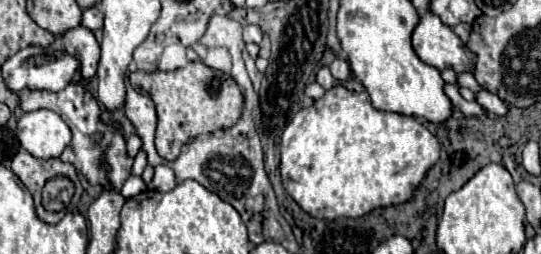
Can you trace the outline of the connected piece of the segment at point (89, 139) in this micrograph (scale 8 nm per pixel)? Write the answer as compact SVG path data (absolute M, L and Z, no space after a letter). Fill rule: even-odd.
M70 83L62 91L36 91L36 89L22 89L16 93L20 99L20 107L24 111L36 111L36 109L50 109L58 113L64 123L72 131L72 141L60 155L62 161L72 163L78 173L82 173L92 185L110 185L112 189L120 191L124 181L130 175L132 157L126 153L126 141L124 131L118 125L104 125L100 121L100 105L92 97L92 93L82 83Z

